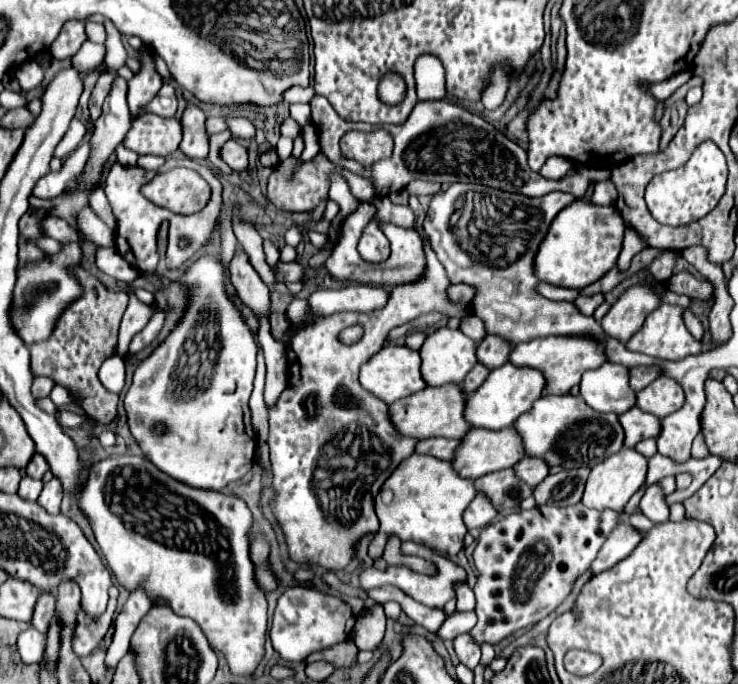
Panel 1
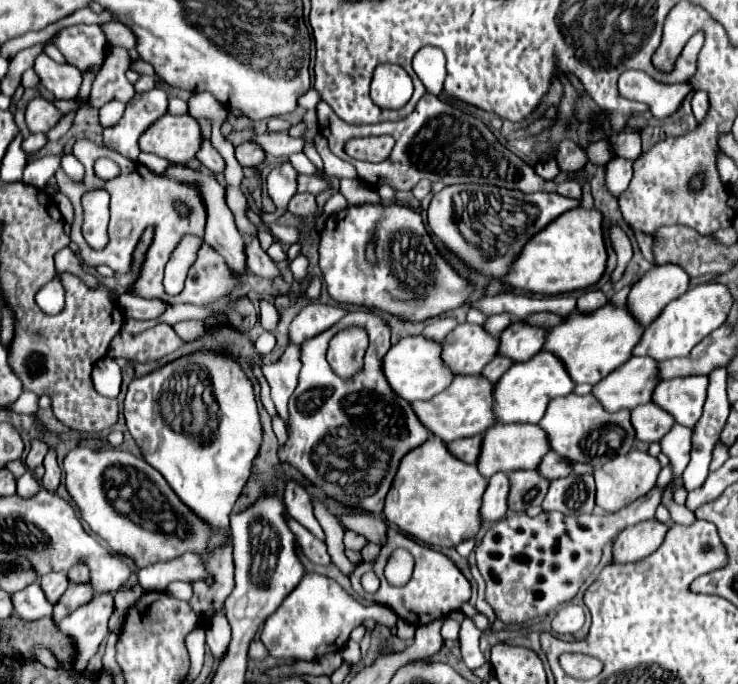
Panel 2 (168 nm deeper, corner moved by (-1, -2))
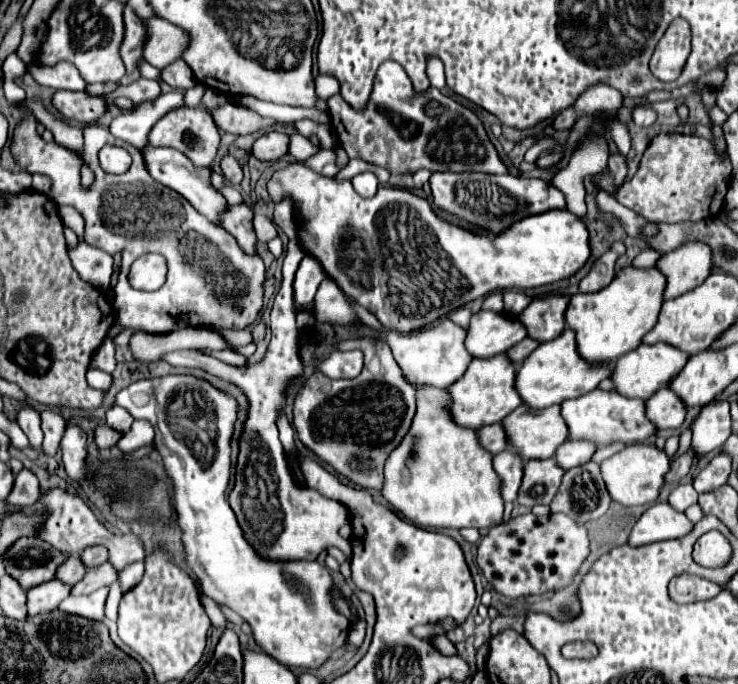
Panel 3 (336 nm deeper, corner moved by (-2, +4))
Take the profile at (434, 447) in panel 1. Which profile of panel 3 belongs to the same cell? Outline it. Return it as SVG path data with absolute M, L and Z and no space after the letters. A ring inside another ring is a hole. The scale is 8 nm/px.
M501 423L485 425L485 427L481 427L481 429L477 431L477 435L479 435L479 443L481 443L489 453L493 453L493 455L497 455L497 453L501 453L503 449L509 447L509 443L507 443L507 433L505 433L505 429L503 429Z

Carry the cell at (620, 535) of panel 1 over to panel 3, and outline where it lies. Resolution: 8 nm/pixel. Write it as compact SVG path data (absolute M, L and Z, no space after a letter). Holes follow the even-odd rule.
M655 503L635 523L629 545L639 547L655 541L677 539L681 535L687 535L691 529L693 523L687 519L685 513L675 511L669 503Z

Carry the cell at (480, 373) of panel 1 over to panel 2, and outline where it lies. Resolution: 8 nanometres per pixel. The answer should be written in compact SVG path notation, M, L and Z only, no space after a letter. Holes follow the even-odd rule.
M496 355L496 357L482 369L482 375L484 375L490 383L496 383L510 365L512 365L512 361L508 361L506 357L498 357L498 355Z

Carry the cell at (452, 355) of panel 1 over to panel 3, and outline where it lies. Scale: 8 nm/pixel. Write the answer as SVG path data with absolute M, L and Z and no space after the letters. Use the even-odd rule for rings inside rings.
M479 311L471 317L465 347L473 357L493 357L505 353L527 337L525 325L505 313Z

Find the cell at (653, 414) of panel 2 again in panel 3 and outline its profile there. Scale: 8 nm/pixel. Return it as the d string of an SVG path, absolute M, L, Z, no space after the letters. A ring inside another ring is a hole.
M665 387L657 391L657 395L647 399L647 413L647 417L657 425L657 429L677 429L685 421L687 407L669 387Z

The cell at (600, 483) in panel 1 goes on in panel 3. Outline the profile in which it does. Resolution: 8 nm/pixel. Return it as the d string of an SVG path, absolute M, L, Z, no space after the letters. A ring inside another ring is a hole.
M635 443L615 453L607 461L603 461L601 475L615 501L625 505L645 505L645 503L653 503L659 497L659 489L665 483L665 475L669 467L671 467L671 459L665 455L665 451L659 451L647 443Z

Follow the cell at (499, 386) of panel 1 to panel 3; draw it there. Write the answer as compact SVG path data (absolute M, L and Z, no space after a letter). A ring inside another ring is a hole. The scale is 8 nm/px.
M565 329L557 339L541 343L519 367L515 389L521 395L523 403L533 409L545 409L565 399L577 399L613 375L613 363L589 363L577 355L577 343L573 331Z

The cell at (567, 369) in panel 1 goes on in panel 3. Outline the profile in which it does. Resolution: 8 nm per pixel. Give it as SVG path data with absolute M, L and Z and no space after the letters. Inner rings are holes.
M629 265L623 267L605 289L597 293L575 293L565 317L567 327L577 333L577 349L581 357L589 359L591 363L615 363L619 355L639 347L643 335L649 333L657 323L665 283L667 279L661 271L657 271L657 267L637 269Z

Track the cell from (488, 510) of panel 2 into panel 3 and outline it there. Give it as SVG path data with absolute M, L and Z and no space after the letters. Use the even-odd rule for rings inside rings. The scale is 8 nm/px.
M505 449L505 451L501 451L501 455L495 455L493 467L503 479L501 495L505 501L517 499L517 489L519 489L521 477L523 477L523 465L525 465L525 461L515 449Z

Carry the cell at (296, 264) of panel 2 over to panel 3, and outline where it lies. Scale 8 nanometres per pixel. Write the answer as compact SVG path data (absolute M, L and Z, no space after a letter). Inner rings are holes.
M305 255L297 273L295 273L295 281L293 281L293 299L295 299L295 311L305 311L313 297L315 297L315 291L319 287L319 283L325 279L325 273L321 269L321 265L311 257L311 255Z

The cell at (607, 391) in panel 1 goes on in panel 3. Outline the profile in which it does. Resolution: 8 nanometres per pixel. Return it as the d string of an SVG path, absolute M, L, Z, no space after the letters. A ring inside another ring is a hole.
M641 343L641 347L629 351L629 355L623 355L617 361L611 379L615 383L617 393L621 393L623 397L649 399L655 391L669 387L669 383L679 375L681 367L685 367L687 359L689 355L685 355L685 351L677 351L677 347L669 347L669 343L653 343L653 345Z

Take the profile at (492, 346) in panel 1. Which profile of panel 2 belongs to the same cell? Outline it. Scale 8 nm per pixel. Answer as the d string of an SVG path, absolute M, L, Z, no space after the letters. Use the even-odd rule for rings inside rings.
M512 323L504 333L500 333L500 349L498 355L508 357L512 361L528 361L536 355L546 339L546 331L538 327L530 327L526 323Z

